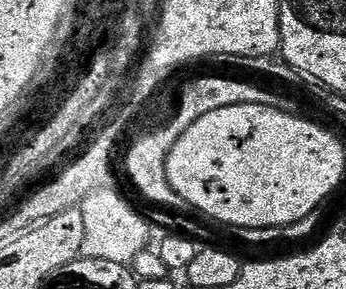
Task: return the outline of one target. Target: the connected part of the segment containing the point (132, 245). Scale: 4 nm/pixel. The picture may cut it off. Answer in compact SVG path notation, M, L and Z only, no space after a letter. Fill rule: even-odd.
M95 187L83 199L80 207L85 223L80 256L83 259L104 260L131 265L141 250L149 247L150 226L129 204L110 188Z

